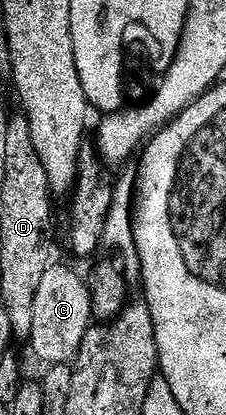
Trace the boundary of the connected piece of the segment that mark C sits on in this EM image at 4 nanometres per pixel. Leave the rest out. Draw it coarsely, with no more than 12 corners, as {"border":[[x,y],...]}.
{"border":[[45,269],[31,351],[70,364],[93,325],[88,280]]}

